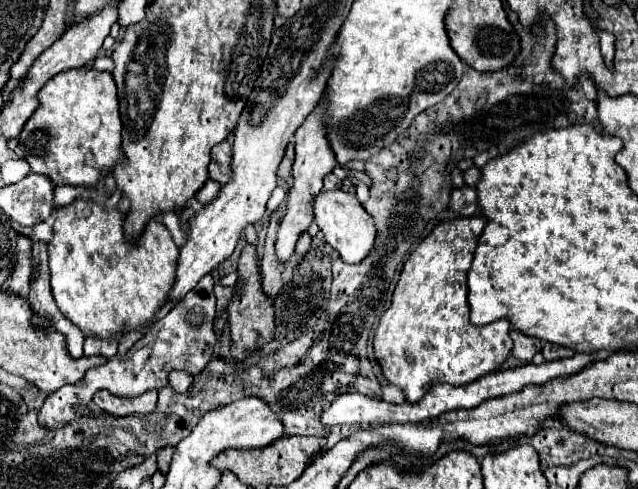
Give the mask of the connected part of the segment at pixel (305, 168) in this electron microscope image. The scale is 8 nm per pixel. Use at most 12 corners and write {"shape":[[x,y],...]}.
{"shape":[[322,103],[294,133],[294,185],[276,235],[288,261],[314,221],[312,203],[336,167]]}

